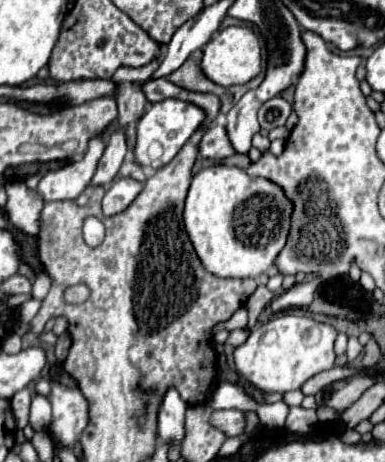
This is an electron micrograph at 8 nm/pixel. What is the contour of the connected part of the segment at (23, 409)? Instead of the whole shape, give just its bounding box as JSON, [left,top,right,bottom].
[11,388,31,430]

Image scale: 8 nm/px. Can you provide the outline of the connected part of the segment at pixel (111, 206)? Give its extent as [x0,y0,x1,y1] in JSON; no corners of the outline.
[103,178,143,216]

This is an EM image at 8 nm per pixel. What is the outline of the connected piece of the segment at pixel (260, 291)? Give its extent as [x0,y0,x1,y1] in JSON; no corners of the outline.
[245,286,275,328]

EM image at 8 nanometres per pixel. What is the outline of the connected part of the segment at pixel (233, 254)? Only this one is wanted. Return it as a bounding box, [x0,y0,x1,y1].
[183,164,291,278]

